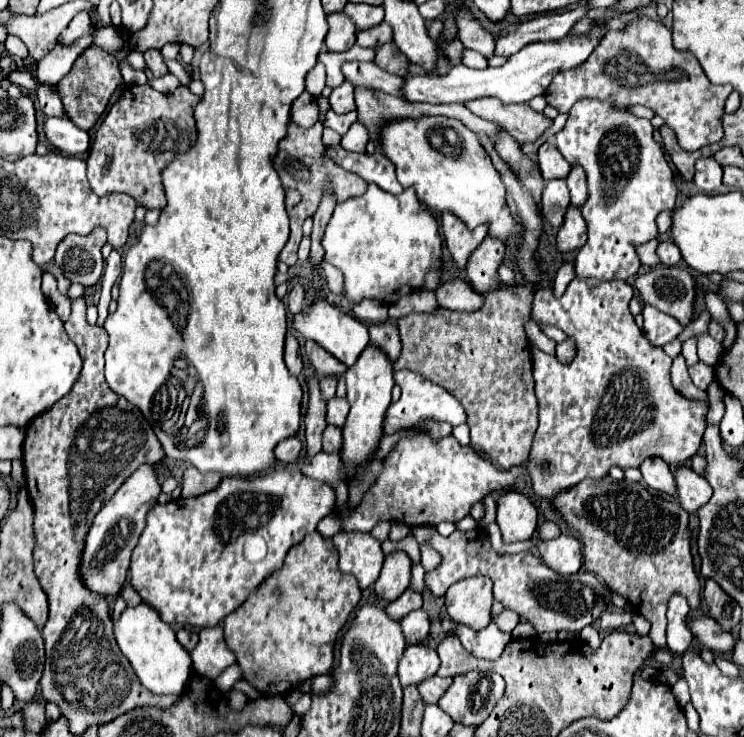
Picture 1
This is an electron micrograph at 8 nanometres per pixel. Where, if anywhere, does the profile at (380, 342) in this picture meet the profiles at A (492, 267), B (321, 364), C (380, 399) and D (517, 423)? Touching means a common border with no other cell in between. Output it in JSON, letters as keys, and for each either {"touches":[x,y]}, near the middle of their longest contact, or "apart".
{"A":"apart","B":"apart","C":{"touches":[383,351]},"D":{"touches":[400,341]}}

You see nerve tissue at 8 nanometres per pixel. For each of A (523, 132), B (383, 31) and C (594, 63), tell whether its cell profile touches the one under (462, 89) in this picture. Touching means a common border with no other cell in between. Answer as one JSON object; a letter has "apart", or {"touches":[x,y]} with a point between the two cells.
{"A":{"touches":[496,98]},"B":"apart","C":{"touches":[575,66]}}

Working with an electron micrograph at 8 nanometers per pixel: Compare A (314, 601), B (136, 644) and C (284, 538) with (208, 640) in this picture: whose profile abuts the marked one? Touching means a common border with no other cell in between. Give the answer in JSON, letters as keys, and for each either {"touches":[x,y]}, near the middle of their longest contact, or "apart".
{"A":{"touches":[227,645]},"B":{"touches":[192,662]},"C":{"touches":[210,626]}}

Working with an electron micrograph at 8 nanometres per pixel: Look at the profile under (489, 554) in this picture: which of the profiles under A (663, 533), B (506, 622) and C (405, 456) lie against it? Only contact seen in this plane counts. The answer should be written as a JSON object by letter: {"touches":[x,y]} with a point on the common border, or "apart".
{"A":{"touches":[601,580]},"B":{"touches":[515,611]},"C":{"touches":[424,525]}}

